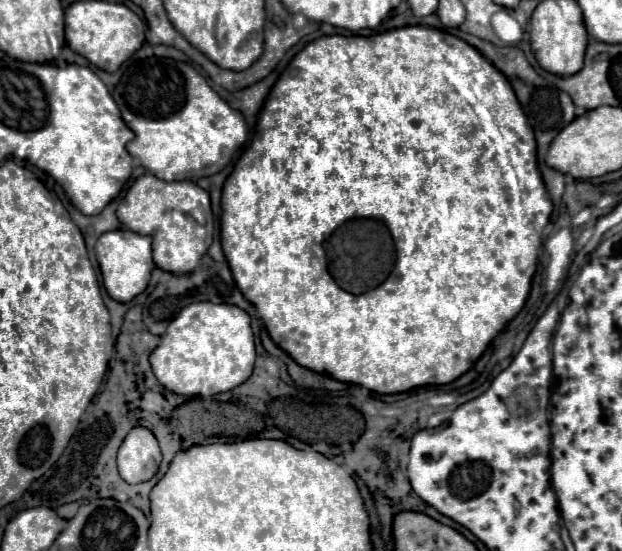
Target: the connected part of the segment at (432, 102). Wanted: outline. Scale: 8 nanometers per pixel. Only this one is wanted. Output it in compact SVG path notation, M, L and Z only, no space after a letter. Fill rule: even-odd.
M403 26L375 36L321 36L309 42L309 46L291 60L263 104L249 148L237 160L227 178L227 194L223 188L221 246L239 290L255 304L271 340L299 366L313 372L327 372L335 380L359 384L377 394L399 394L417 386L449 384L459 378L473 368L503 326L519 314L531 290L531 278L537 270L541 230L549 222L551 210L553 206L537 168L535 134L529 128L507 78L465 40L439 28ZM325 238L329 238L325 242L329 272L335 280L329 276L321 252ZM335 282L343 290L373 290L359 296L341 294L341 288Z

